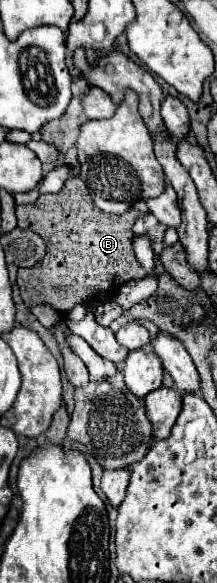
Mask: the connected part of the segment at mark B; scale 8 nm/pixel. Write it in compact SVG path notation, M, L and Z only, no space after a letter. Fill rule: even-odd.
M79 176L69 178L63 190L57 194L41 194L33 204L16 206L17 226L35 230L47 244L47 254L33 268L17 272L21 298L29 308L49 304L53 310L65 316L79 304L89 306L97 302L99 294L113 296L124 283L147 276L131 246L135 236L131 228L139 214L135 210L129 210L127 214L103 212L101 222L97 220L100 212ZM37 212L41 214L37 216ZM59 286L63 286L67 294L55 294L53 290Z

